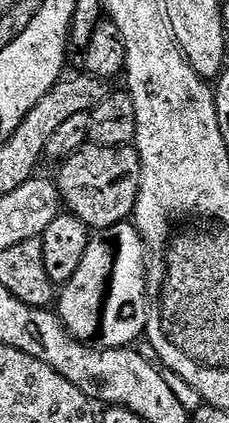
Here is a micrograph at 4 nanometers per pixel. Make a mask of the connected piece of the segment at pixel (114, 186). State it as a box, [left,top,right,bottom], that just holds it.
[54,144,137,231]

